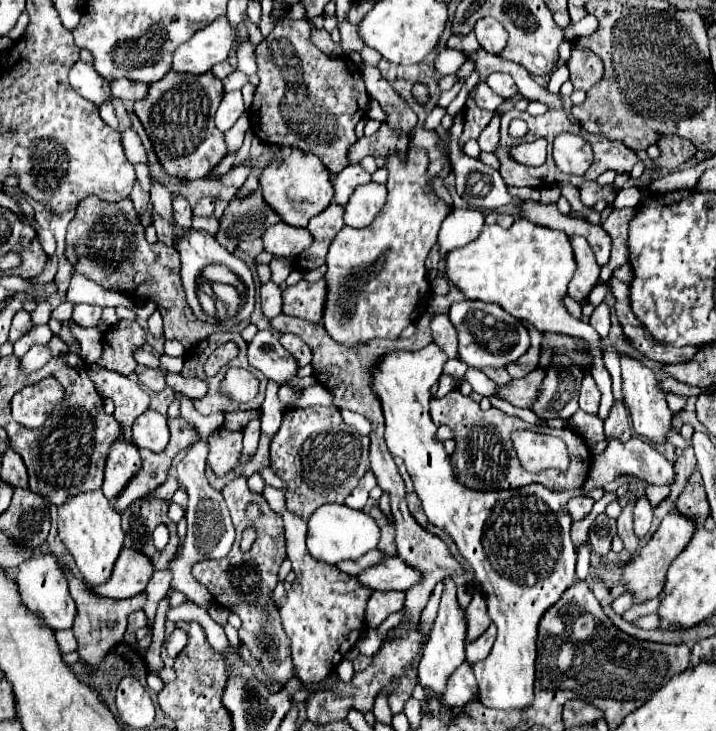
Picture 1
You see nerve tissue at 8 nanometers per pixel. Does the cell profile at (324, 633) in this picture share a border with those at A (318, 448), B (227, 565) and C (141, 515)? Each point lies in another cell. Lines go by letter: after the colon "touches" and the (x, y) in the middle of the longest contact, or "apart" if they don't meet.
A: touches (291, 510)
B: touches (281, 522)
C: apart

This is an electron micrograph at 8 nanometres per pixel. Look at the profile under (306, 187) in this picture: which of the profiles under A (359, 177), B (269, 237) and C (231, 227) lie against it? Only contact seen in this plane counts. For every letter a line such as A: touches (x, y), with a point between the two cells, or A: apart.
A: touches (332, 187)
B: touches (293, 225)
C: touches (269, 205)

